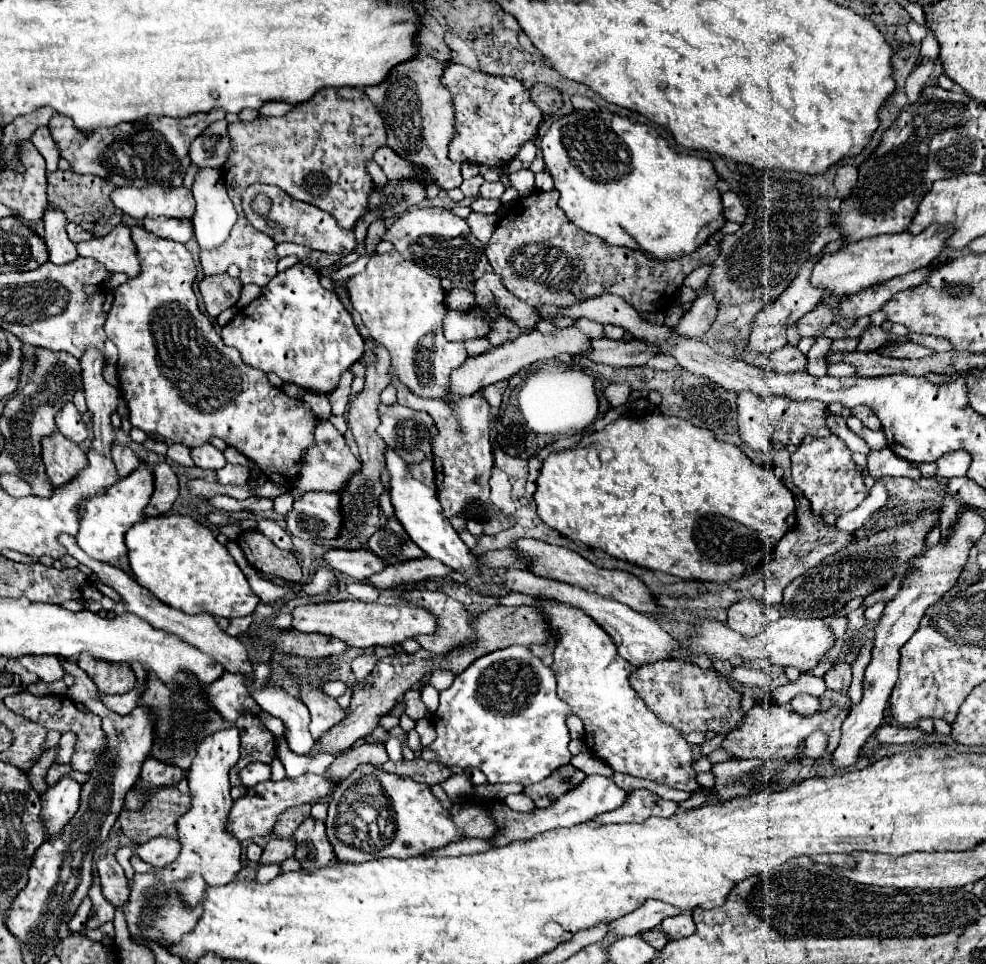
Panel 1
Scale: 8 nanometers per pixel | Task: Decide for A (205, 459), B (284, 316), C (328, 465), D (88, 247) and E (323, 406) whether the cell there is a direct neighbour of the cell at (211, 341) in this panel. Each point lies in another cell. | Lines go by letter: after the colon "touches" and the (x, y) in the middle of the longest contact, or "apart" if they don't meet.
A: touches (199, 445)
B: touches (241, 356)
C: touches (304, 453)
D: touches (135, 253)
E: touches (309, 407)

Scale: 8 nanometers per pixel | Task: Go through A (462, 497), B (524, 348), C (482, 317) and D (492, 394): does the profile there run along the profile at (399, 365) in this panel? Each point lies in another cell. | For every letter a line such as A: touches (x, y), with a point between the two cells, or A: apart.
A: touches (410, 389)
B: touches (450, 375)
C: touches (443, 332)
D: apart

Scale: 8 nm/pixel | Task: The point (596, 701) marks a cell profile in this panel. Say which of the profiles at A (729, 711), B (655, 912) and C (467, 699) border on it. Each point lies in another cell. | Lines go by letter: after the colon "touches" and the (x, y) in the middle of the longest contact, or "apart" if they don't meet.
A: touches (649, 706)
B: apart
C: touches (557, 692)

